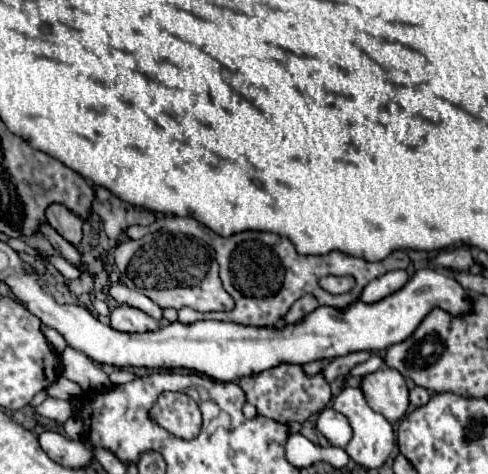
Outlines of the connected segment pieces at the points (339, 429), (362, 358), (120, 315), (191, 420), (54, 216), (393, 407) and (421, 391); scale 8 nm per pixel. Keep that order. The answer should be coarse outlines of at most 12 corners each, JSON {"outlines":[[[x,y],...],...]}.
{"outlines":[[[334,408],[318,414],[316,428],[332,446],[346,448],[352,426]],[[352,352],[330,360],[324,368],[326,380],[346,376],[356,364],[370,358],[370,352]],[[118,306],[110,326],[118,332],[150,332],[160,322],[138,308]],[[184,392],[160,394],[150,414],[178,438],[200,434],[202,414]],[[62,204],[46,208],[46,220],[70,244],[82,240],[82,220]],[[394,368],[362,378],[360,390],[388,422],[408,410],[408,386]],[[416,386],[410,390],[410,404],[422,406],[430,400],[426,388]]]}

